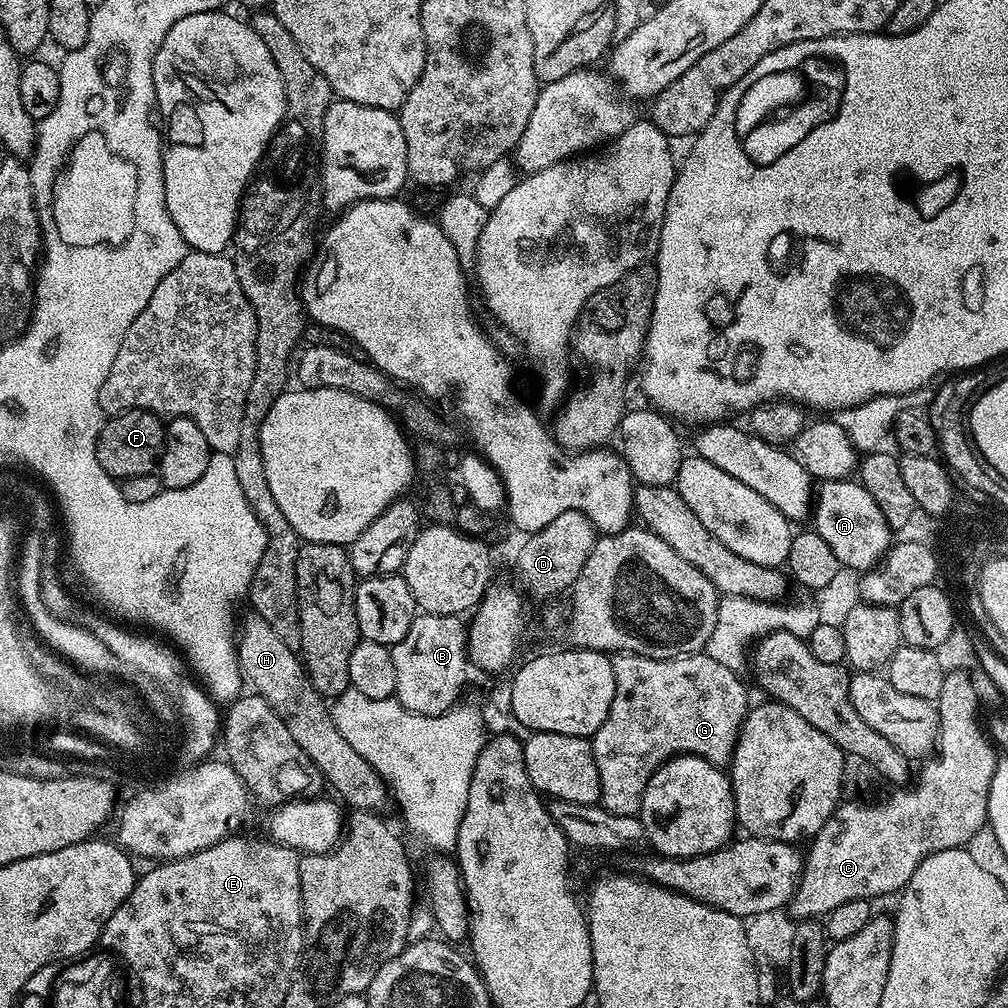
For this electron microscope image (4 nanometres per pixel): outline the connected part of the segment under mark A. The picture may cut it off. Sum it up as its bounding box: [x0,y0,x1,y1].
[810,479,894,574]

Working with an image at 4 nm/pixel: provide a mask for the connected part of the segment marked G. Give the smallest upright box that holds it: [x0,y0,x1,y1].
[590,650,750,815]

